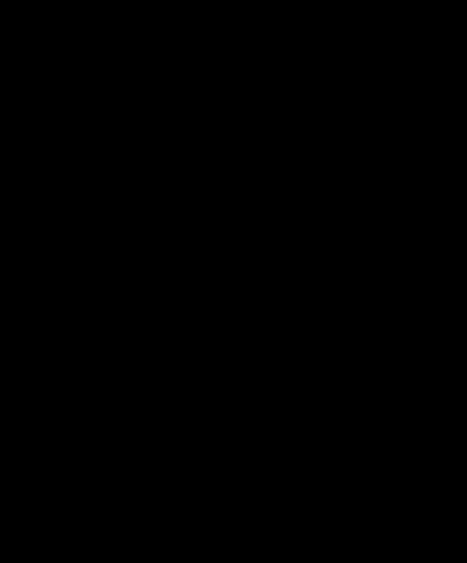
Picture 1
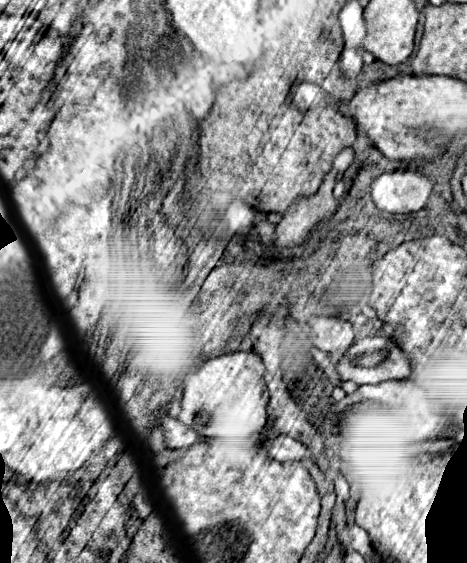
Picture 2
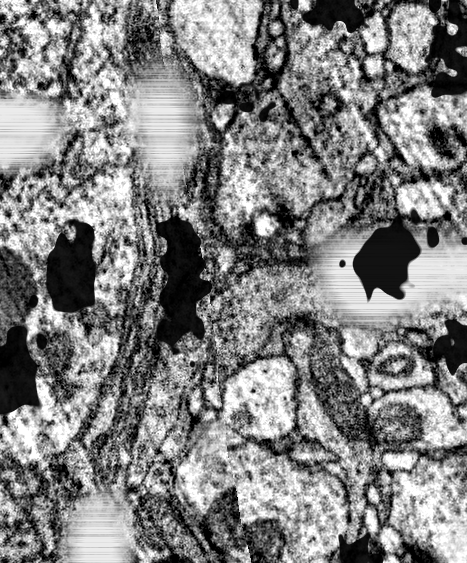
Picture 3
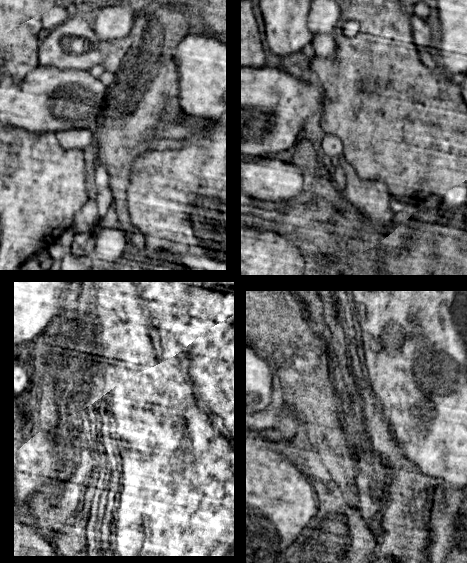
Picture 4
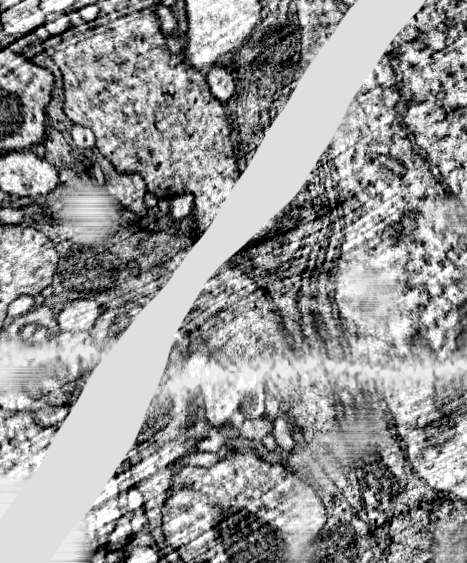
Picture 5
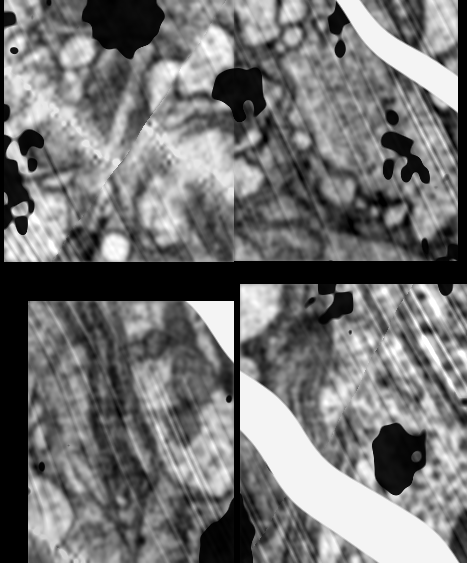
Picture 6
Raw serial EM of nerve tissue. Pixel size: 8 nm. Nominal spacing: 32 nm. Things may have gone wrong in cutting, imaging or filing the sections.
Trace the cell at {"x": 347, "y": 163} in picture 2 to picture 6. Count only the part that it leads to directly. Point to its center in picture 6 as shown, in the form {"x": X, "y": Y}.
{"x": 300, "y": 141}

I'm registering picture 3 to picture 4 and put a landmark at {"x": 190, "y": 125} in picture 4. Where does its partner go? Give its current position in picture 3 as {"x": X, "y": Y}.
{"x": 283, "y": 446}

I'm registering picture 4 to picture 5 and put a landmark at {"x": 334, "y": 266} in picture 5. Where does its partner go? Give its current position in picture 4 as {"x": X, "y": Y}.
{"x": 114, "y": 516}

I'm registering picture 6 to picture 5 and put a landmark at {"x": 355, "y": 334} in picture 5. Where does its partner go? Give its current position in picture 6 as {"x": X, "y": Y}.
{"x": 127, "y": 319}

